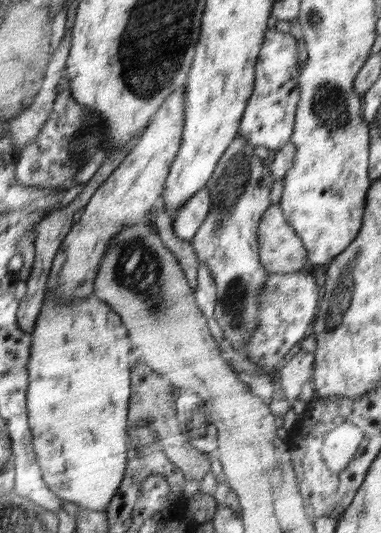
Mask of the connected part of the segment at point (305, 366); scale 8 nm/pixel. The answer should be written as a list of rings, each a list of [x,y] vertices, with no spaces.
[[[299,349],[299,352],[290,361],[278,369],[280,385],[290,404],[297,399],[303,385],[309,381],[309,377],[314,373],[314,363],[314,353]]]

